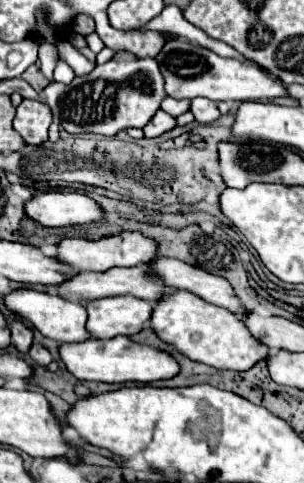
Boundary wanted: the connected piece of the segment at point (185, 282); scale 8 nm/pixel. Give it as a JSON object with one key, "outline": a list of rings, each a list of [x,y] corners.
{"outline":[[[159,257],[157,261],[149,263],[147,267],[151,267],[159,277],[163,277],[163,281],[171,289],[191,291],[191,293],[199,295],[201,299],[205,299],[217,307],[225,307],[239,317],[245,317],[249,313],[249,309],[237,299],[229,281],[219,275],[211,275],[199,267],[193,267],[193,265],[187,265],[183,261],[169,259],[169,257]]]}

